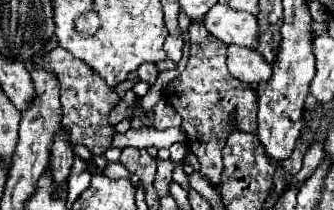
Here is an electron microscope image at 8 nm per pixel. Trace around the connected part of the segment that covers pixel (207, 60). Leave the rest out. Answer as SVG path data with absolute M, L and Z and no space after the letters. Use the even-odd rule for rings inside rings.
M193 22L189 26L189 42L191 42L191 58L187 68L179 78L167 84L165 100L175 108L175 112L183 118L181 130L187 136L189 152L193 152L201 162L201 174L209 180L213 188L221 184L221 148L231 132L241 130L249 134L257 134L257 92L255 88L241 84L227 70L227 46L211 36L205 26Z

